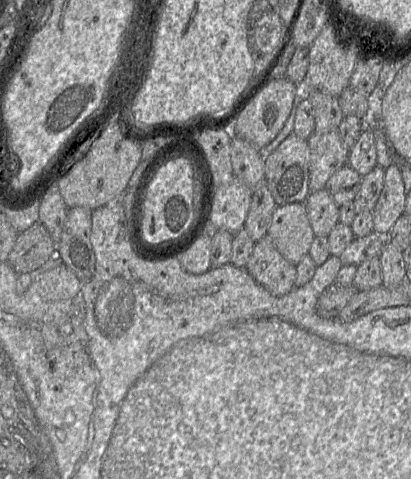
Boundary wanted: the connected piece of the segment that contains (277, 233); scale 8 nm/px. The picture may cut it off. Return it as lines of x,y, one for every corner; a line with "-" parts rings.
306,203
277,205
267,234
281,255
297,266
315,237

